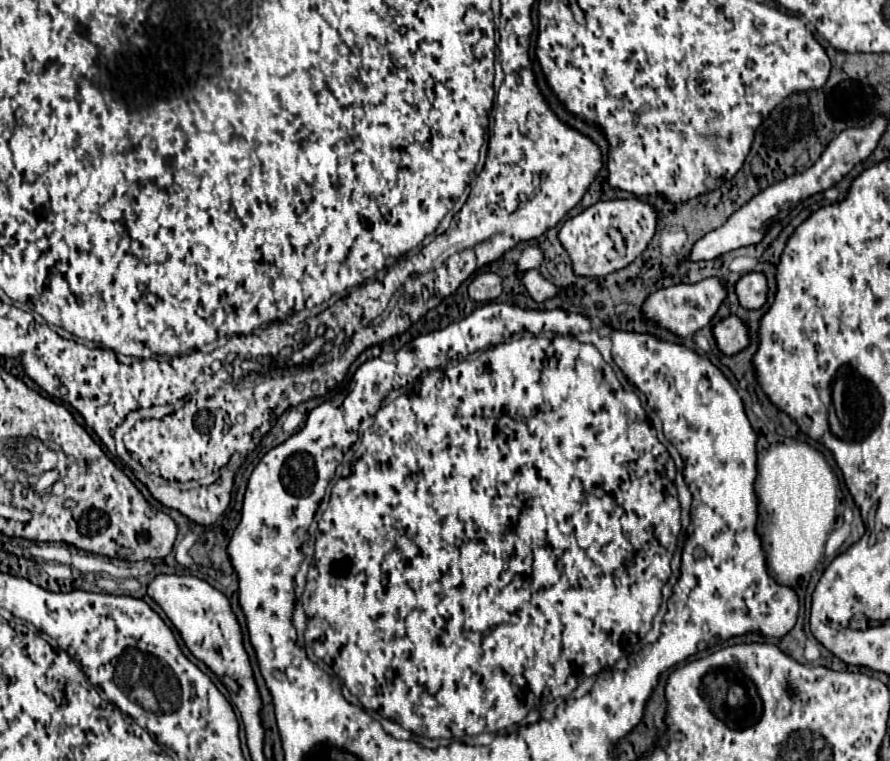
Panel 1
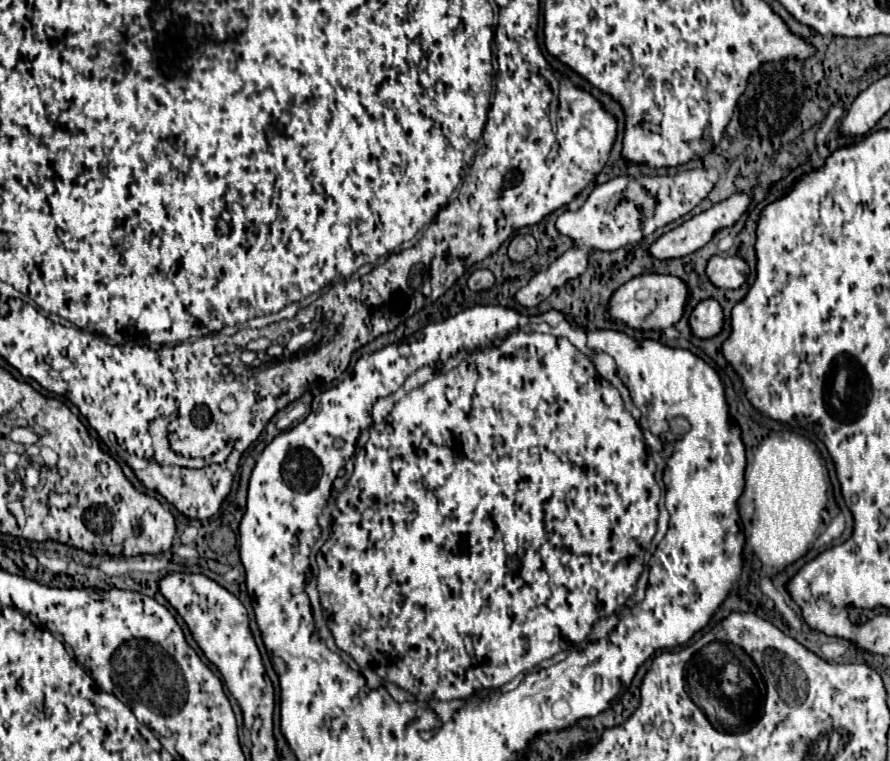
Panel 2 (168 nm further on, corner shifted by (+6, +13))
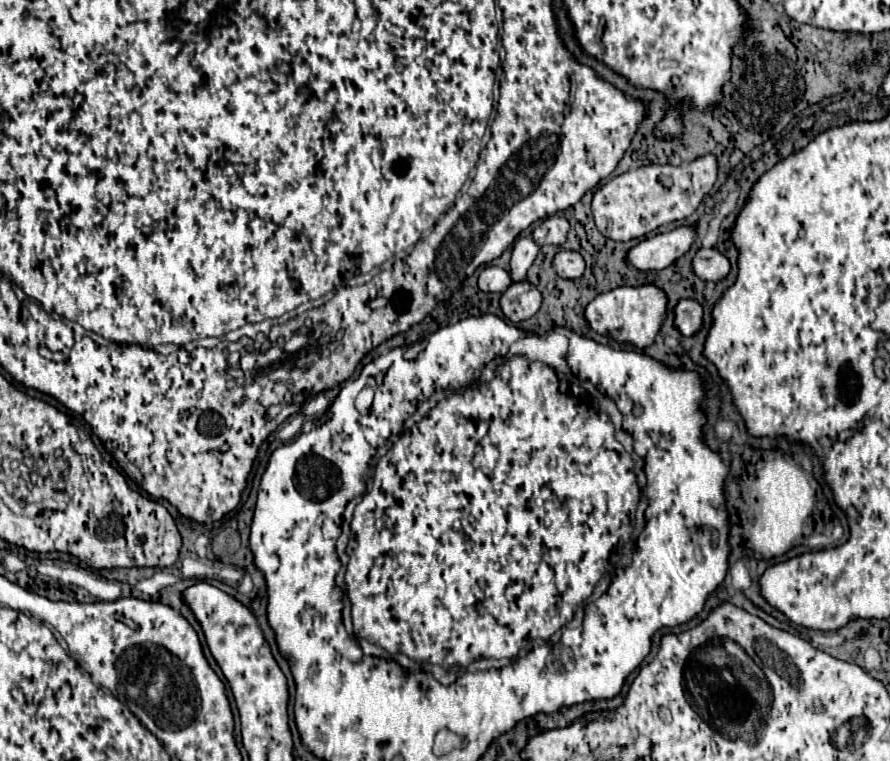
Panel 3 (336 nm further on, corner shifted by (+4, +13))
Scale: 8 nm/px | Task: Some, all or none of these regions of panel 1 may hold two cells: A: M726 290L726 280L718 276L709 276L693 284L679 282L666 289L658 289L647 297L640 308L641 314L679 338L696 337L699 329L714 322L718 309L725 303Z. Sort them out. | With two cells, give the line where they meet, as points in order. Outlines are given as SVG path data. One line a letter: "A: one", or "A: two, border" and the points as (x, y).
A: one

